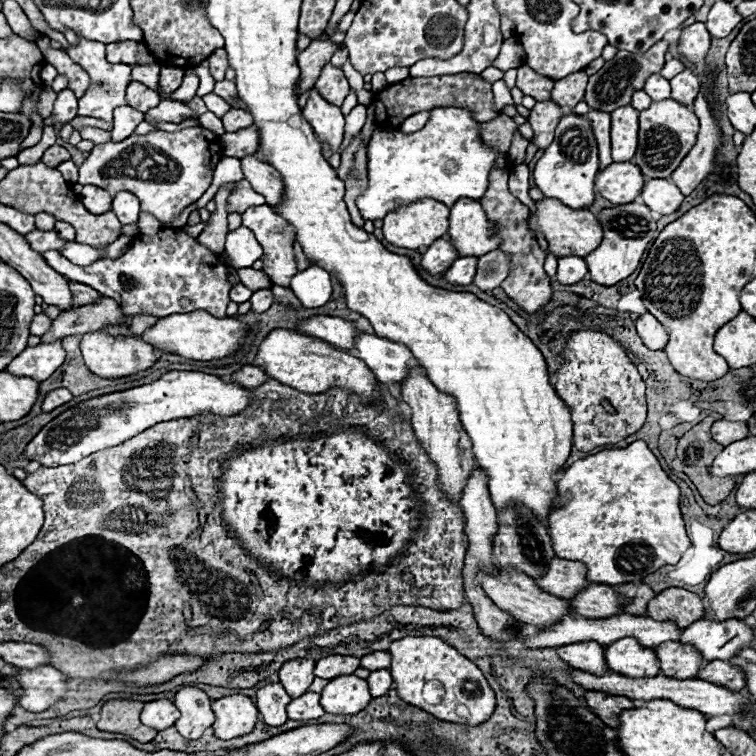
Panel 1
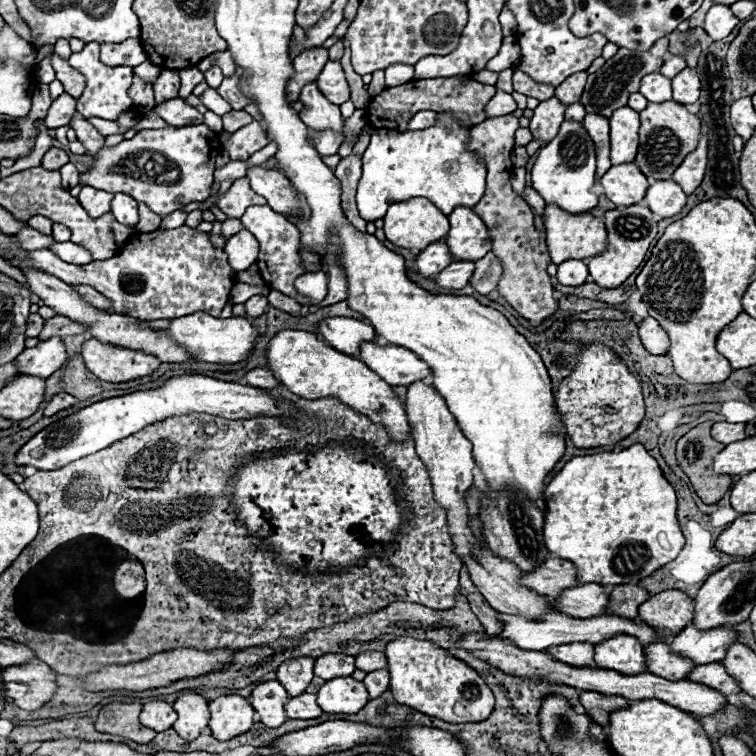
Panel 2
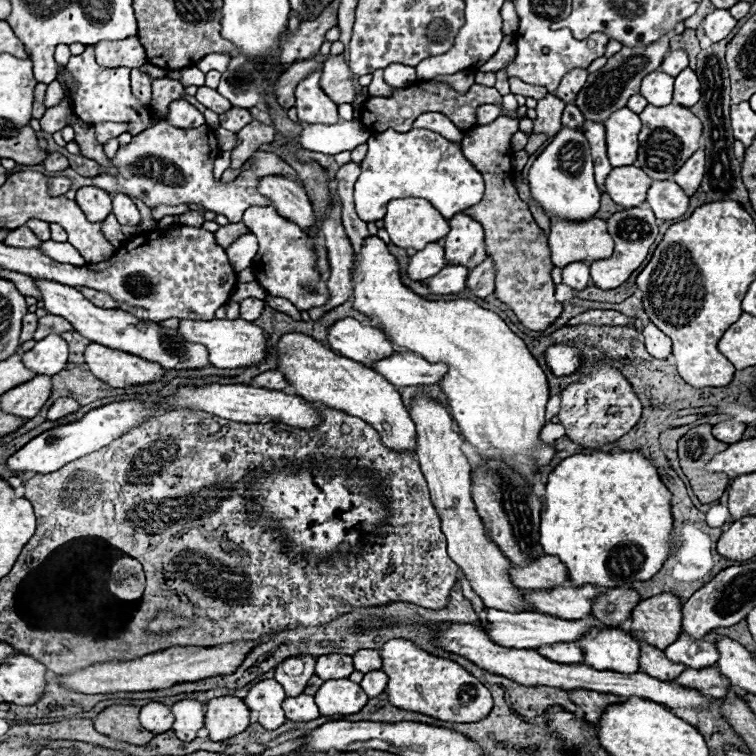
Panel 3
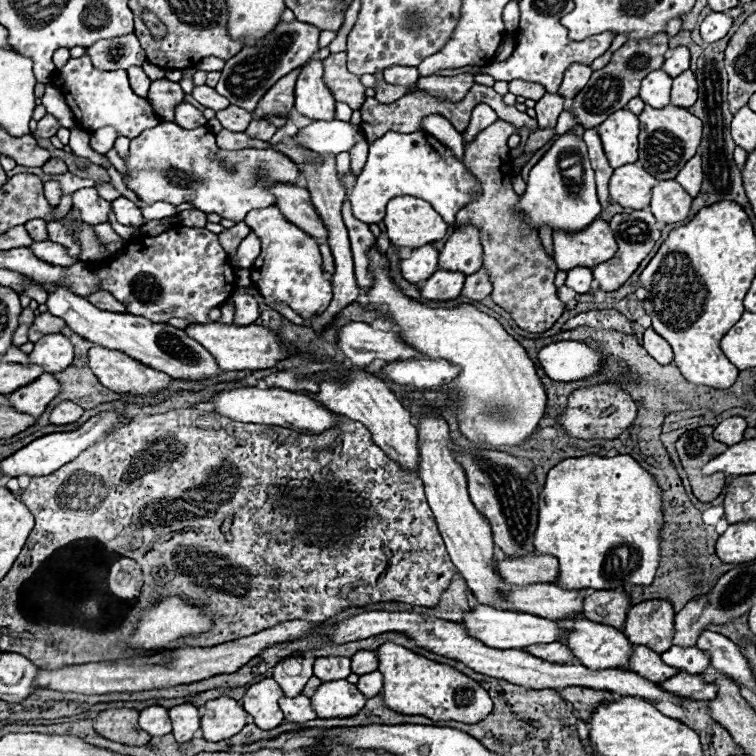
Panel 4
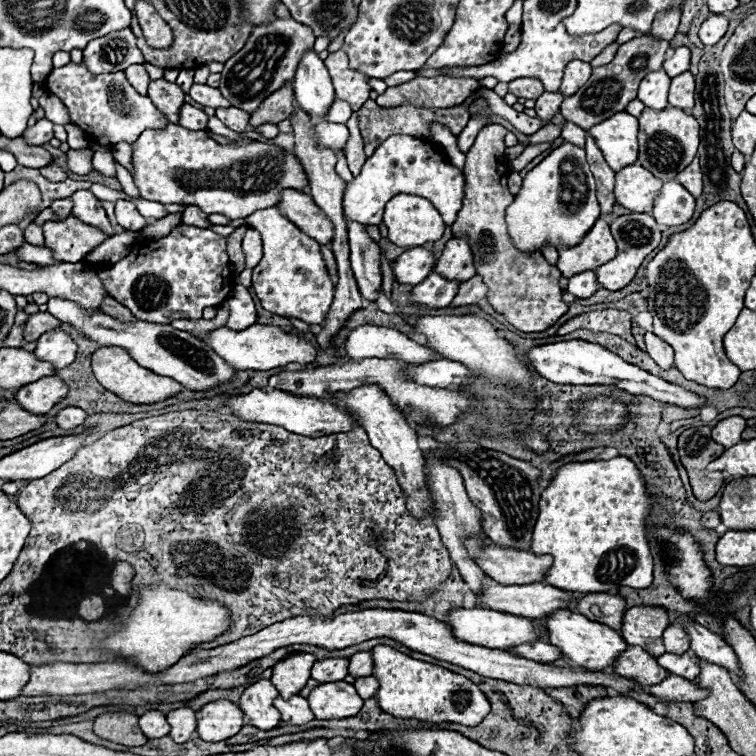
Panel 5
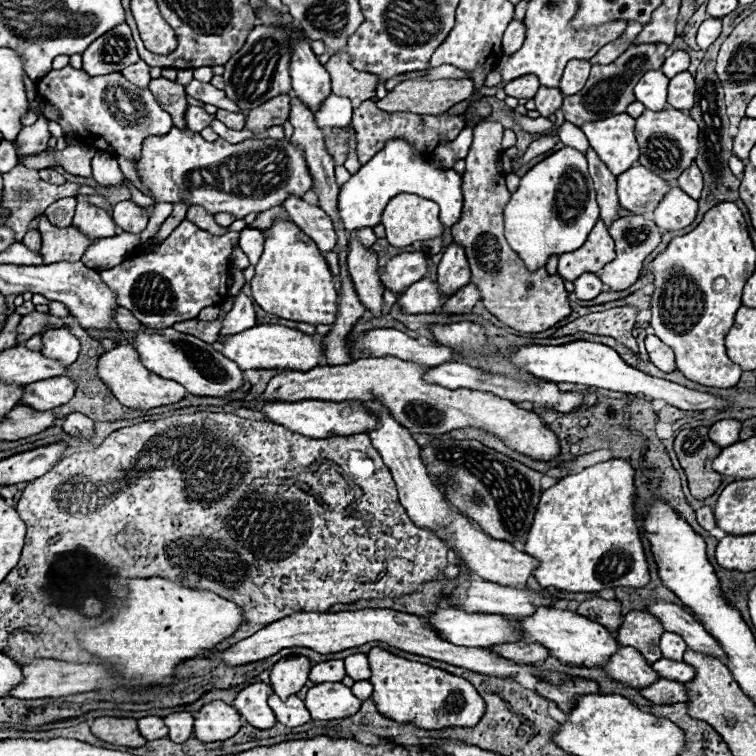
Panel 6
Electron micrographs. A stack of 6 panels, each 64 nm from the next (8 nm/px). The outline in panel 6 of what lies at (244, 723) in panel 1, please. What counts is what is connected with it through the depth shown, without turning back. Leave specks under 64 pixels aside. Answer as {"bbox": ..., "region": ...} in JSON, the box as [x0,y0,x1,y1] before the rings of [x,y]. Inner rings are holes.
{"bbox":[194,700,240,742],"region":[[[222,700],[204,704],[194,716],[194,736],[200,742],[228,740],[240,730],[240,726],[240,714]]]}

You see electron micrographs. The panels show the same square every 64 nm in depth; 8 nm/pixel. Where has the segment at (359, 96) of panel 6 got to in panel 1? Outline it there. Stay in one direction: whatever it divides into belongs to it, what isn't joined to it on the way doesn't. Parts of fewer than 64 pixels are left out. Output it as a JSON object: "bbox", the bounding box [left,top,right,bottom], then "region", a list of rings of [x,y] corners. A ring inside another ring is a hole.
{"bbox":[314,64,350,106],"region":[[[332,64],[324,66],[324,70],[322,70],[318,82],[314,84],[314,88],[320,92],[320,96],[324,96],[334,106],[340,106],[350,92],[348,82],[344,78],[344,72],[340,68],[332,66]]]}

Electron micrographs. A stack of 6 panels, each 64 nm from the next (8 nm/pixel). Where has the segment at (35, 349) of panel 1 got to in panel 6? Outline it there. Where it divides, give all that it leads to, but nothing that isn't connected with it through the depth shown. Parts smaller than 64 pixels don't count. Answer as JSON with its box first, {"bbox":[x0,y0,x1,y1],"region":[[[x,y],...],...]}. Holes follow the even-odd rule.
{"bbox":[42,328,80,366],"region":[[[52,328],[42,334],[42,354],[48,354],[48,358],[60,358],[66,366],[78,360],[80,356],[80,342],[68,328]]]}

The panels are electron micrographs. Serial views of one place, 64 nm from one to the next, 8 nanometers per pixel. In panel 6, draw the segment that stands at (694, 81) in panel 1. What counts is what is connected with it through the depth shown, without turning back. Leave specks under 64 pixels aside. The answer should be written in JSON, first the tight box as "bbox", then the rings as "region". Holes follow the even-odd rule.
{"bbox":[668,72,694,110],"region":[[[680,72],[670,78],[668,104],[676,110],[690,110],[694,102],[694,76],[690,72]]]}

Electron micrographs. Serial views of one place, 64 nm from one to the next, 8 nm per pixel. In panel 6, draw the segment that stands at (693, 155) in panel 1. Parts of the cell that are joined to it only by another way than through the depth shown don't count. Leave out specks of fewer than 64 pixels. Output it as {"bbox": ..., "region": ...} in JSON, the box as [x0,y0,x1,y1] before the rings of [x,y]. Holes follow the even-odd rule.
{"bbox":[678,164,702,200],"region":[[[692,164],[688,170],[682,172],[682,176],[678,178],[678,188],[684,190],[688,196],[696,198],[696,200],[700,198],[700,192],[702,192],[702,174],[696,168],[696,164]]]}

